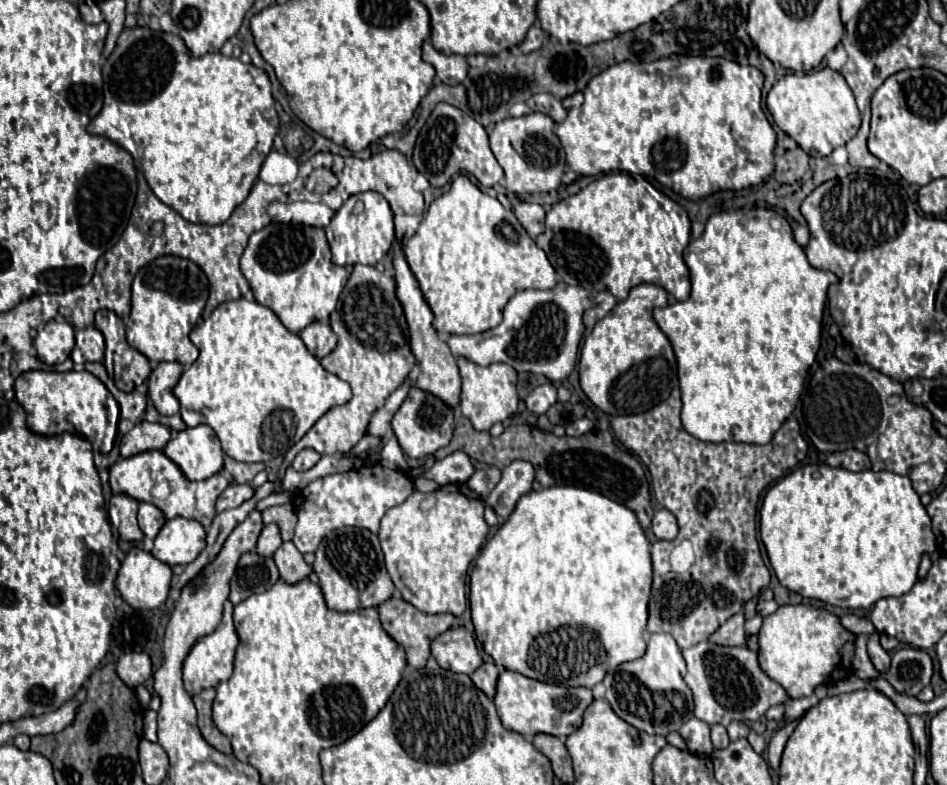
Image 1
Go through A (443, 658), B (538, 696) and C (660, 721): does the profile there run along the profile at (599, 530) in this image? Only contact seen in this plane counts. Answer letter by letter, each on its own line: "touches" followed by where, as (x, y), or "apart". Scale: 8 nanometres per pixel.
A: touches (473, 635)
B: touches (542, 680)
C: touches (628, 660)

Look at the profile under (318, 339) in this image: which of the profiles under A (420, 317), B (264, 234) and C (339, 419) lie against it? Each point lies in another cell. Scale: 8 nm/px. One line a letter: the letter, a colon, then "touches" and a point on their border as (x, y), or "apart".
A: apart
B: touches (311, 323)
C: touches (336, 339)

